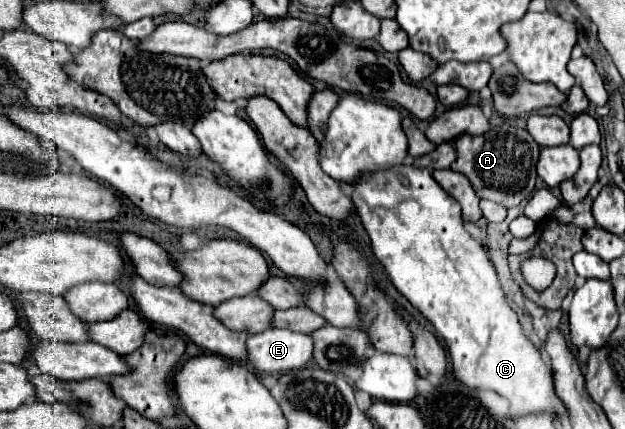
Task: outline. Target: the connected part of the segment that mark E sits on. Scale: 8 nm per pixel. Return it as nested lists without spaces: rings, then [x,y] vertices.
[[[272,327],[248,337],[248,361],[254,369],[264,373],[302,369],[312,359],[312,353],[312,337],[290,329]]]

